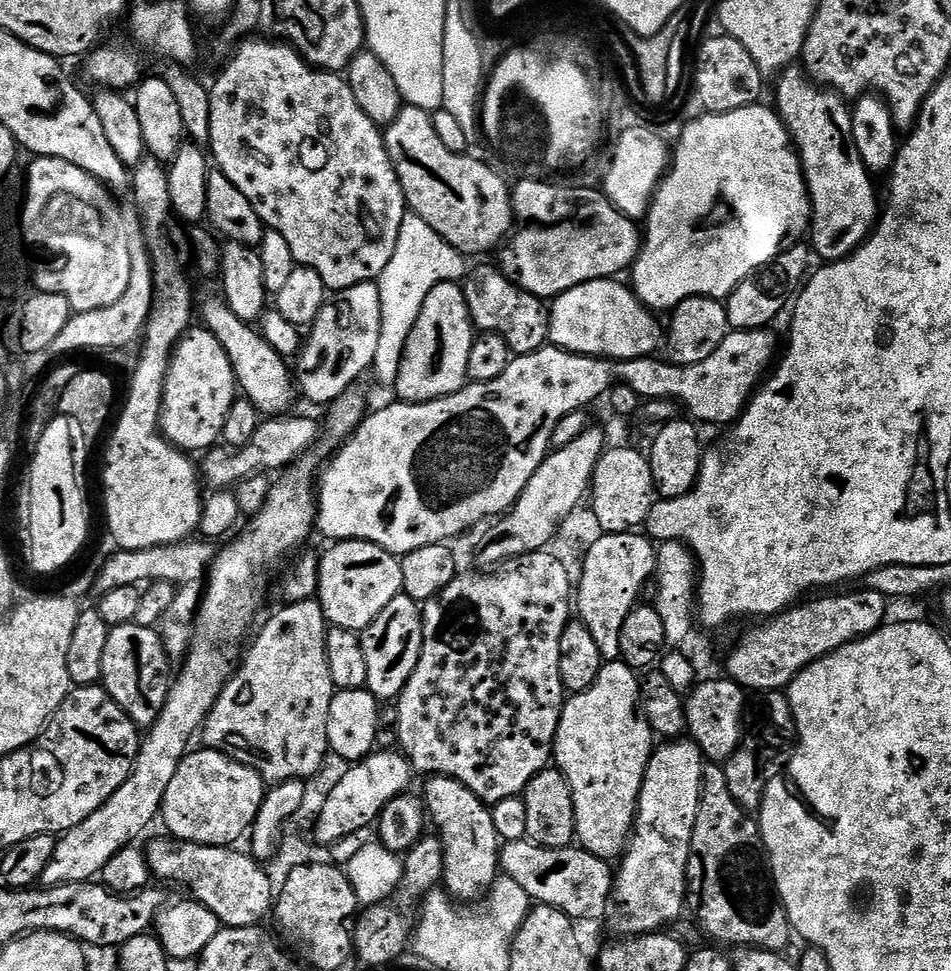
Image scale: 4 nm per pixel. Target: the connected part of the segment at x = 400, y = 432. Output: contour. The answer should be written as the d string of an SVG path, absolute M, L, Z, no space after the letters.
M768 328L728 330L725 333L725 336L720 341L717 339L692 364L669 364L655 355L652 355L652 357L648 356L648 354L642 354L633 360L614 361L594 356L580 356L577 352L567 352L565 348L545 346L539 348L537 352L525 352L509 359L506 370L502 370L502 374L498 374L498 378L494 378L490 382L482 382L481 384L468 382L465 383L462 390L458 390L454 394L443 396L437 400L427 400L421 404L395 402L396 404L388 404L385 408L378 409L377 412L369 411L364 419L360 421L360 425L352 433L352 436L345 444L341 444L336 449L334 455L323 465L322 471L319 473L315 527L318 529L318 532L321 532L328 539L328 542L335 542L337 540L365 540L366 542L374 542L397 558L402 558L414 550L422 550L422 546L452 542L455 536L460 536L463 532L470 531L475 524L480 524L483 520L488 519L488 521L491 521L493 518L505 515L508 509L515 504L516 499L522 494L526 482L530 482L530 478L534 478L534 470L538 470L538 466L543 462L544 457L548 455L552 443L552 434L558 426L558 422L562 422L562 418L566 418L566 414L587 409L589 407L587 404L594 403L604 391L605 395L617 382L623 385L623 387L629 388L635 396L639 396L641 401L644 402L653 400L675 401L693 421L699 422L701 425L703 425L702 423L724 424L723 426L731 425L740 417L745 404L751 399L761 378L769 371L773 361L777 359L778 348L776 352L776 340L771 336L771 331Z

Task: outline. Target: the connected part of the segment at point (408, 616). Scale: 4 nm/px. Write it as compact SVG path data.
M401 594L389 602L386 610L382 610L382 614L378 614L378 618L374 618L374 622L364 629L360 641L362 654L366 654L366 687L376 695L377 700L395 701L406 682L410 682L410 674L414 674L414 666L418 666L424 641L423 621L421 605Z

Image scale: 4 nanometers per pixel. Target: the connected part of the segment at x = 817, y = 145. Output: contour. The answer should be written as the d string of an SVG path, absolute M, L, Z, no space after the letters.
M796 66L779 73L776 82L774 108L798 153L810 212L812 208L812 248L831 262L838 256L836 243L860 220L860 195L868 188L870 173L850 147L852 118L843 99L813 84Z

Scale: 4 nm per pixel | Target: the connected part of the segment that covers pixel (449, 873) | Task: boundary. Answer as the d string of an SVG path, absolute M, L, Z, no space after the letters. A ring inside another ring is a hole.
M429 776L423 782L422 803L444 847L443 891L456 902L479 901L482 893L496 883L500 866L502 841L494 830L492 809L449 776Z

